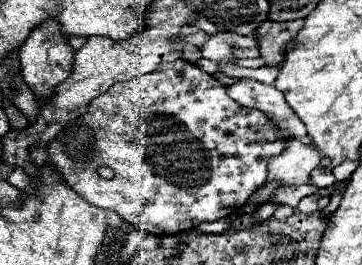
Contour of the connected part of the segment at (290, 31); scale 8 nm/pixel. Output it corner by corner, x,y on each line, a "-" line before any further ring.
302,19
286,21
286,23
262,21
256,27
254,39
258,41
258,51
260,51
260,57
266,61
266,65
276,67
280,63
280,49
284,49
284,45
292,41
300,25
302,25

